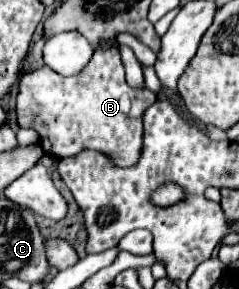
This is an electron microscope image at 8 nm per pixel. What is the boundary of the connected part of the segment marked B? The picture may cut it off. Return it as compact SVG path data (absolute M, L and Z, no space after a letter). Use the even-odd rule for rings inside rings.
M95 49L91 61L79 75L63 77L53 69L39 67L19 81L17 123L39 133L45 153L55 157L75 155L83 149L99 149L117 167L135 165L143 143L143 113L157 101L147 87L129 87L119 61L119 51ZM45 141L45 143L43 143Z

